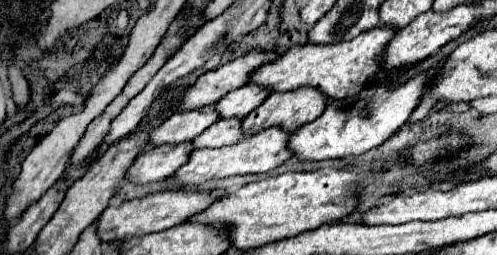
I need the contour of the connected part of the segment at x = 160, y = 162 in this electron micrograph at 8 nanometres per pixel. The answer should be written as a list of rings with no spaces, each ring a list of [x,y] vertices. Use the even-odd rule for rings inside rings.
[[[192,141],[178,145],[160,145],[148,149],[128,171],[126,181],[134,183],[154,183],[174,175],[184,163],[188,163],[192,153]]]

